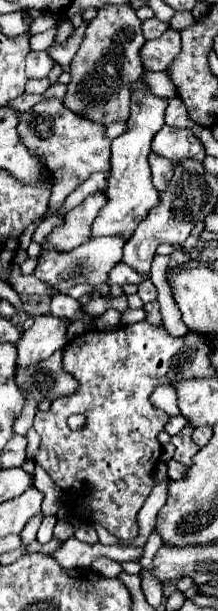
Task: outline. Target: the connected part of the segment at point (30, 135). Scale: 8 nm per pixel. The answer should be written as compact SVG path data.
M55 97L37 103L25 113L25 117L21 117L21 137L25 137L25 145L29 145L33 153L41 153L41 157L45 157L45 163L55 173L46 214L31 224L20 239L19 248L26 250L32 241L33 232L50 211L60 208L66 197L91 173L111 171L111 139L105 135L105 127L101 123L85 121L83 117L73 115L69 109L65 111L61 101Z

